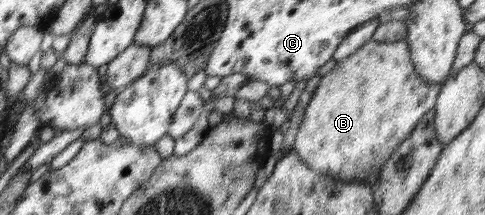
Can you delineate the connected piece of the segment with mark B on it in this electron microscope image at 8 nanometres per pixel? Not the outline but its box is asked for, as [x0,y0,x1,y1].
[292,39,441,183]

